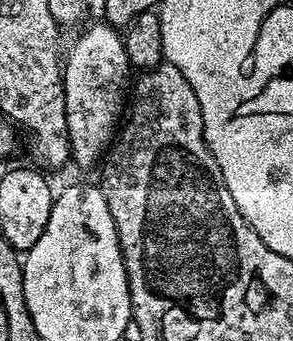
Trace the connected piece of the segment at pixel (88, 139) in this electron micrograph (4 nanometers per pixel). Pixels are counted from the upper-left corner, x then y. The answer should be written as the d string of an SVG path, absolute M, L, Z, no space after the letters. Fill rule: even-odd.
M105 22L90 25L91 28L71 46L71 56L69 52L65 57L62 74L68 134L72 138L70 155L73 163L82 168L97 165L111 147L116 128L106 124L106 119L114 120L118 115L119 119L123 115L124 93L128 88L126 75L132 72L123 37Z

